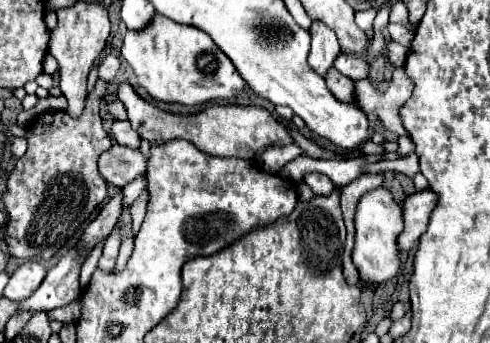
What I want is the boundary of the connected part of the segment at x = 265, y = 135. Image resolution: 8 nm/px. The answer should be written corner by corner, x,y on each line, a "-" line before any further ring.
128,82
118,86
118,98
126,108
126,114
128,114
132,128
140,134
140,138
148,140
152,146
182,138
182,140
192,142
198,150
202,150
210,156
258,160
266,148
286,146
286,144
294,142
290,136
290,128
284,122
276,120
266,108
258,108
258,106
210,106
210,108
206,108
206,112
200,112
200,114
178,116
178,114
162,112
160,108
142,100

